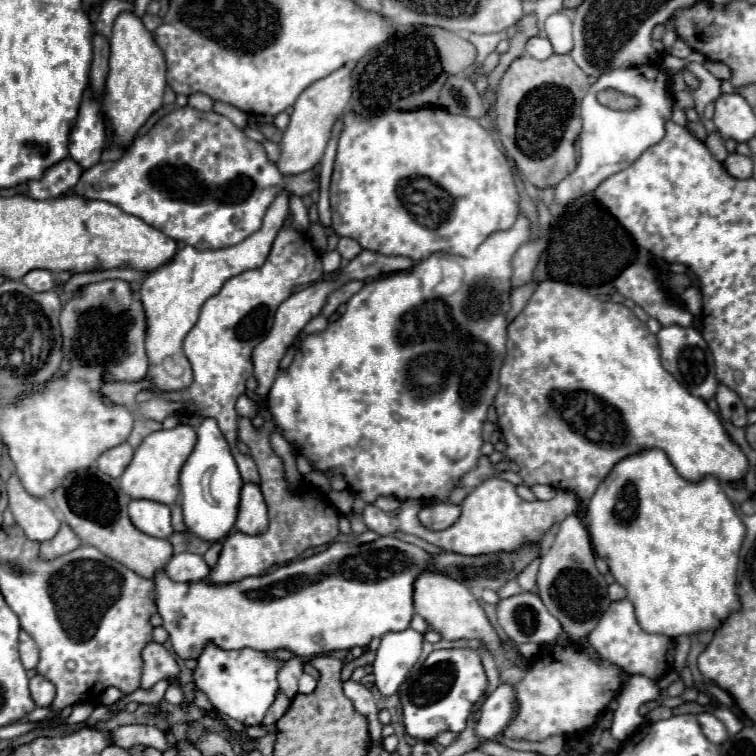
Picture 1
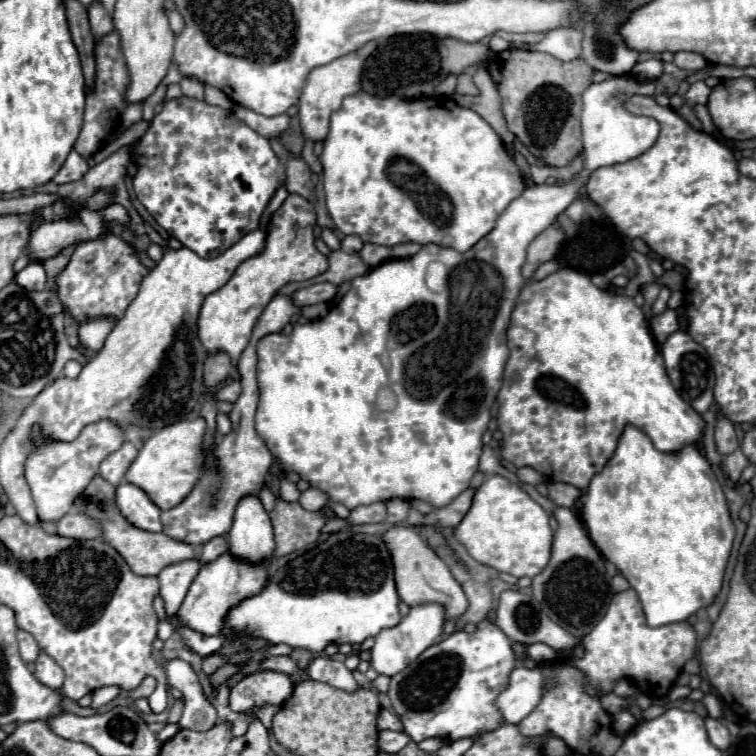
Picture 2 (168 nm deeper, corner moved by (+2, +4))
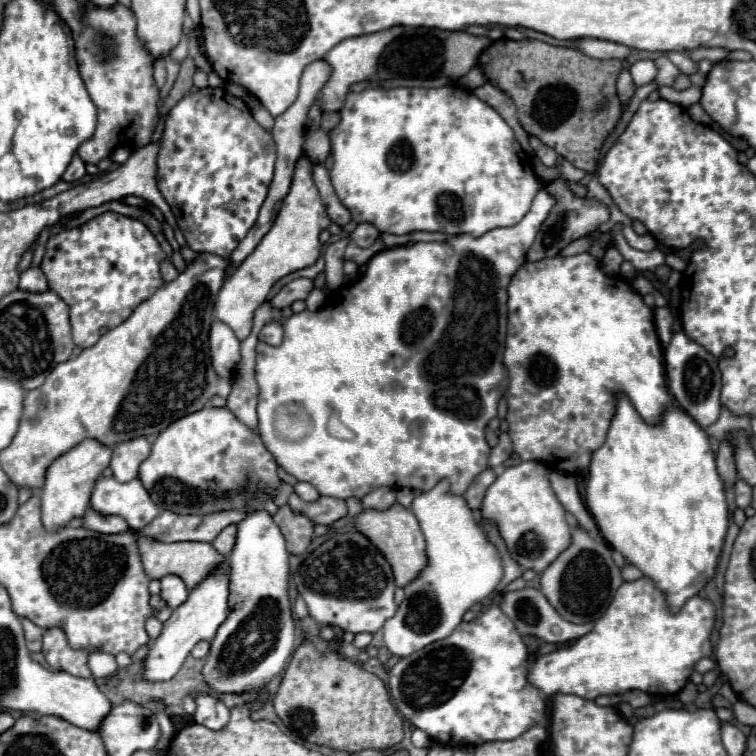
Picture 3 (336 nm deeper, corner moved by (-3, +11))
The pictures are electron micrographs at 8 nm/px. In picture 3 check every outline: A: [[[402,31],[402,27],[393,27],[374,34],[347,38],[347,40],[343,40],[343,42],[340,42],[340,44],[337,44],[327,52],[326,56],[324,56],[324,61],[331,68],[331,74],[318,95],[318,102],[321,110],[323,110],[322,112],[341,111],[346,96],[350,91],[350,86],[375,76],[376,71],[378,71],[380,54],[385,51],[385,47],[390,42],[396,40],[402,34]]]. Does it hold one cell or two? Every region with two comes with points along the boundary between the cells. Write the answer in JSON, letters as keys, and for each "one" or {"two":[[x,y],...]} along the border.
{"A":"one"}

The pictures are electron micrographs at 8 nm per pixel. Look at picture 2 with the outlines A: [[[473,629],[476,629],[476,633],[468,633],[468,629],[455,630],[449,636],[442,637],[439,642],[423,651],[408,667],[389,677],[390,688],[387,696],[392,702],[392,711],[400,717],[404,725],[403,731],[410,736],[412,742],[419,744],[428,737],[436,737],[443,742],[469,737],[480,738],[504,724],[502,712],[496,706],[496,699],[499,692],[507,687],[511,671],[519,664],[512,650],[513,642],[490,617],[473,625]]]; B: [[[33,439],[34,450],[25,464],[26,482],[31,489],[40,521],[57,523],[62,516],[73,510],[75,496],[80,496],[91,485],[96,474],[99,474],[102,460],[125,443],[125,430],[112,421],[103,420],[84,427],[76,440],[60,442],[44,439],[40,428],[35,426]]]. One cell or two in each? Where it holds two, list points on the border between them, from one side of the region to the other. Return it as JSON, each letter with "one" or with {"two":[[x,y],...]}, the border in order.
{"A":"one","B":"one"}

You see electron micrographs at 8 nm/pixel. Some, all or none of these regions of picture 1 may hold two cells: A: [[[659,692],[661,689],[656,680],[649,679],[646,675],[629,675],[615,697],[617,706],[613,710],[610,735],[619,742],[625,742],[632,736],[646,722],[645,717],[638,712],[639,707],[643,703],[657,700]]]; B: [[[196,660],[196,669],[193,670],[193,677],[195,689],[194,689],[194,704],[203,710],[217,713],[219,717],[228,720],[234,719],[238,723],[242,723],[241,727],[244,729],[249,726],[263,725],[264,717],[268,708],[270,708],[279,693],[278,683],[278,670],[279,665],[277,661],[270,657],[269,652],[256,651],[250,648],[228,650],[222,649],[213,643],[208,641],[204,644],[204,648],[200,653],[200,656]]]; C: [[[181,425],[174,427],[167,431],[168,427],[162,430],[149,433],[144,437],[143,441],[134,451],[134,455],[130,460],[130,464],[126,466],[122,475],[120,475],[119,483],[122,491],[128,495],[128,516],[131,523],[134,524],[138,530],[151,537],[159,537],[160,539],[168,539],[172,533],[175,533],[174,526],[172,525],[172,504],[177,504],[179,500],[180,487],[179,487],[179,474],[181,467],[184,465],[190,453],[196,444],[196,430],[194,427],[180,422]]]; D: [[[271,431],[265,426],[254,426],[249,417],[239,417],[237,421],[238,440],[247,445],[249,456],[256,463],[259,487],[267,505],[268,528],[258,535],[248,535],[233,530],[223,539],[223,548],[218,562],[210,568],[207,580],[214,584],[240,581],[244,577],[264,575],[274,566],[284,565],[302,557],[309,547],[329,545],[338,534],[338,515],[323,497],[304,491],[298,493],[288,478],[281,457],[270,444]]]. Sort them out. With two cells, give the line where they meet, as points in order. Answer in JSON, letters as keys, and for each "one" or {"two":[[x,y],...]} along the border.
{"A":"one","B":{"two":[[196,687],[205,694],[207,700],[224,717]]},"C":{"two":[[129,500],[147,498],[170,506]]},"D":"one"}

